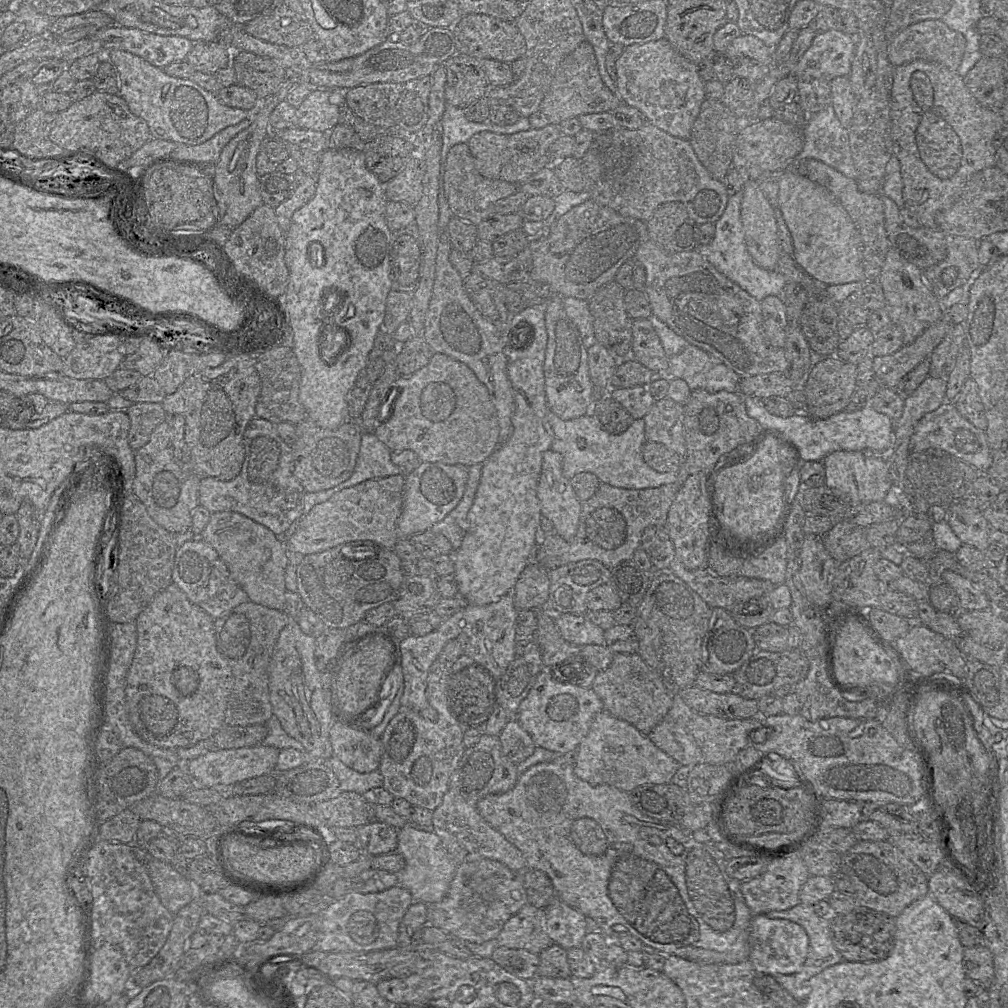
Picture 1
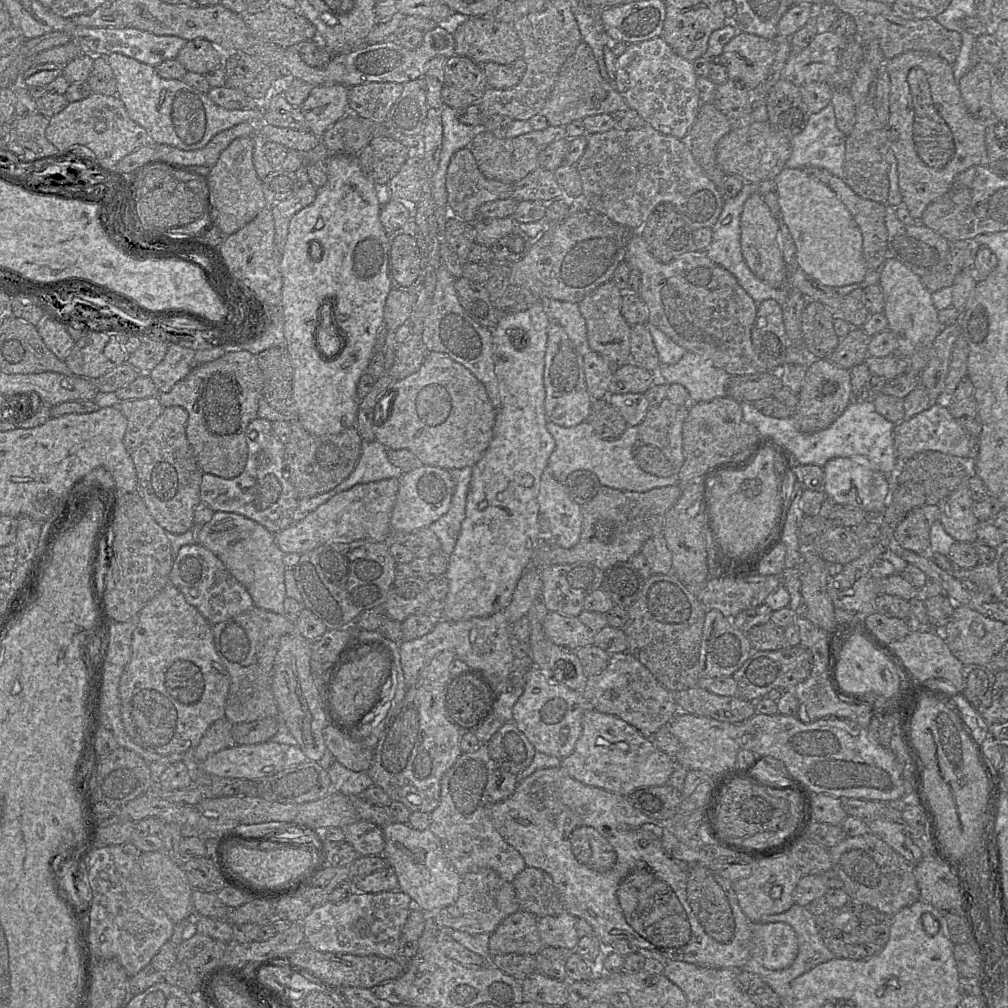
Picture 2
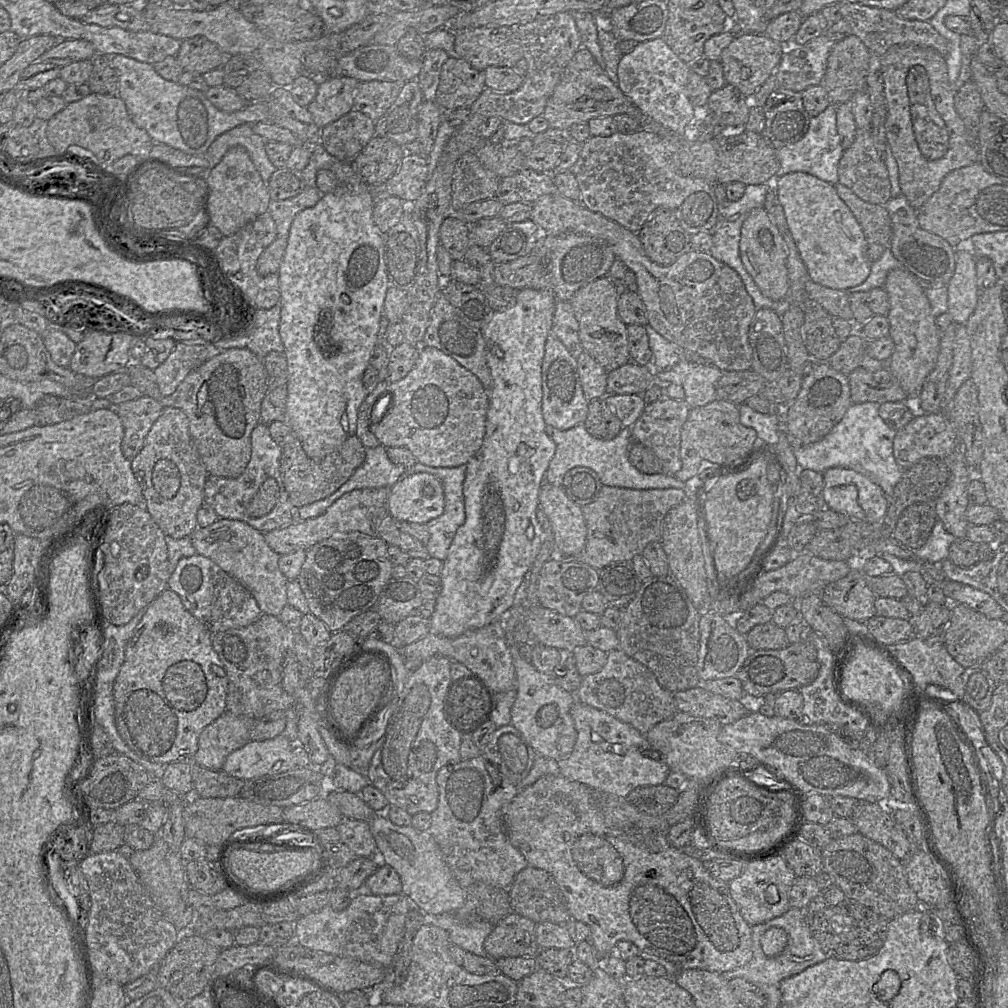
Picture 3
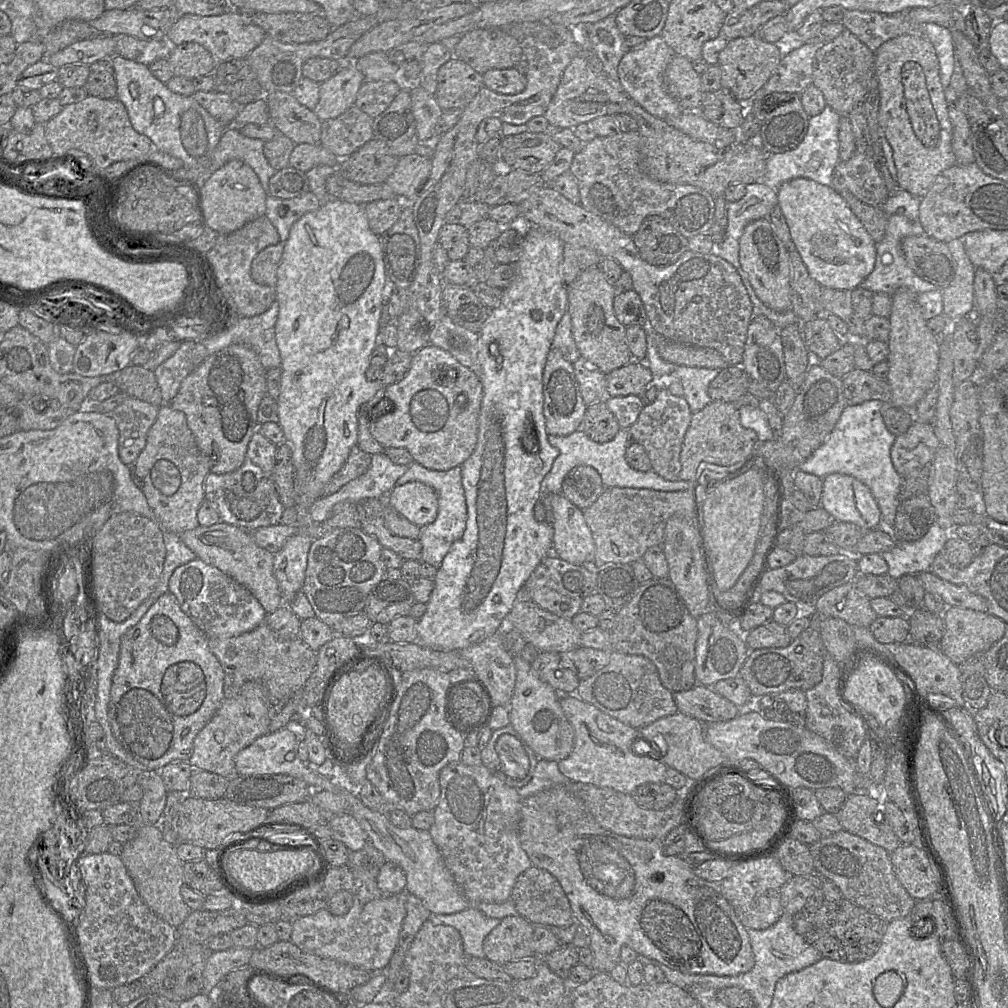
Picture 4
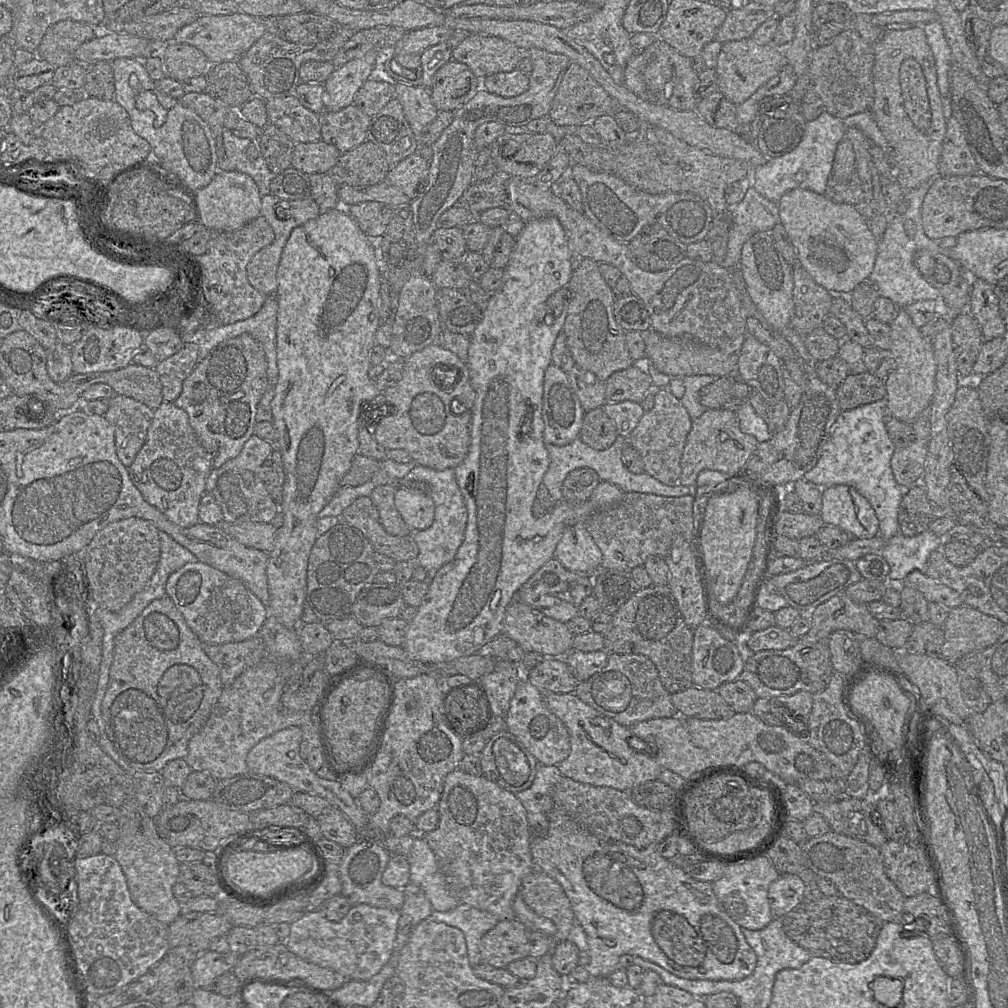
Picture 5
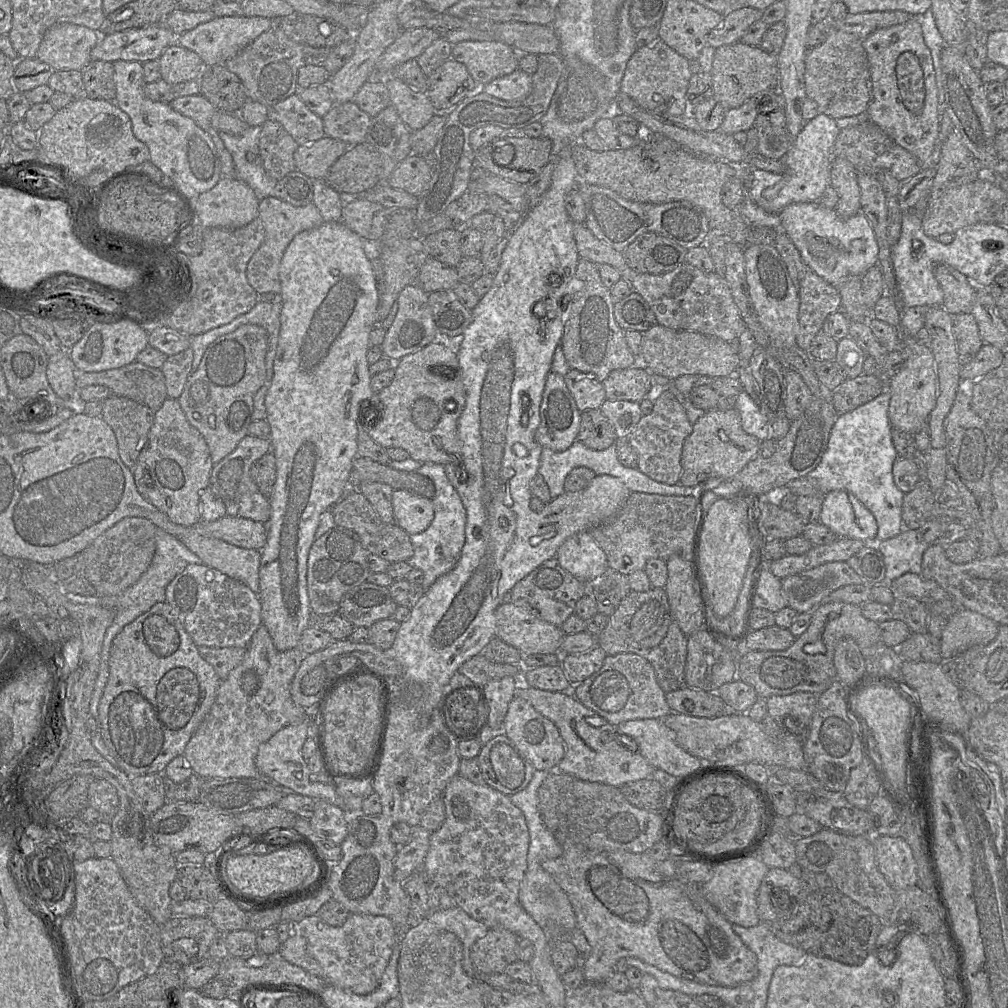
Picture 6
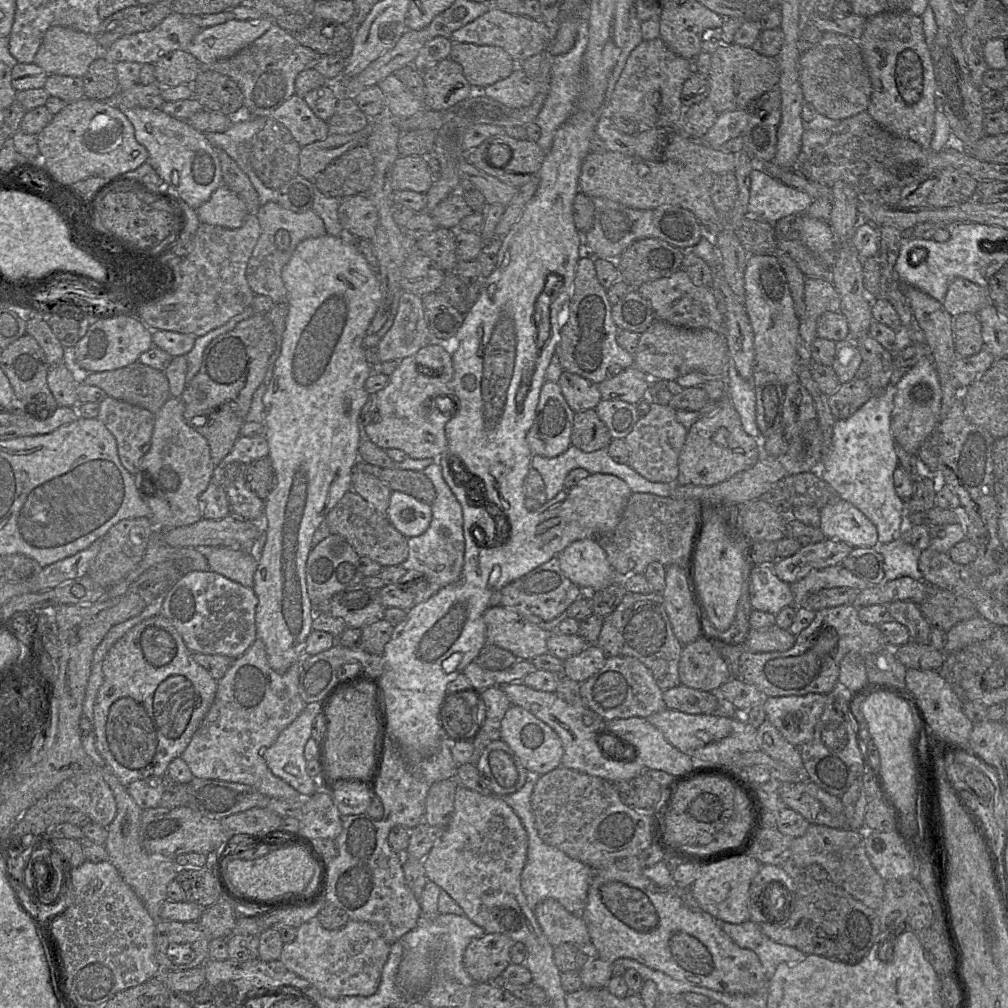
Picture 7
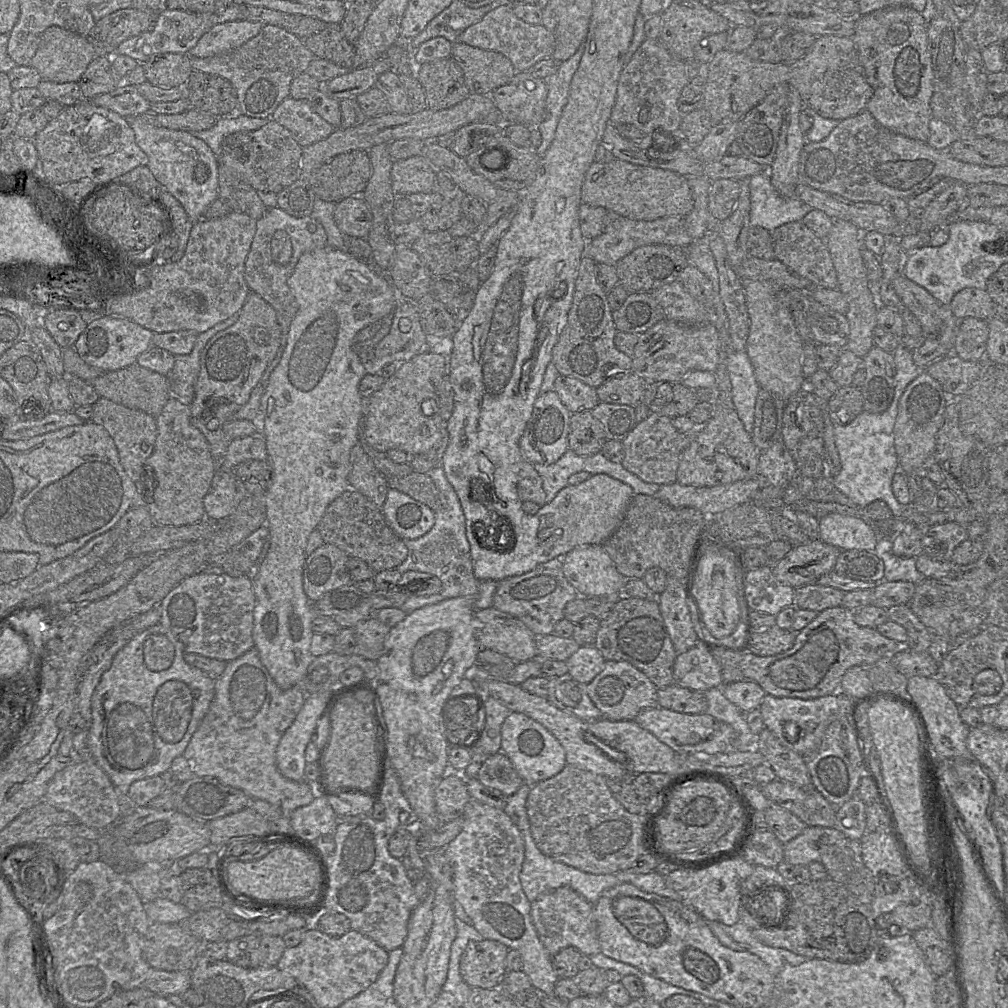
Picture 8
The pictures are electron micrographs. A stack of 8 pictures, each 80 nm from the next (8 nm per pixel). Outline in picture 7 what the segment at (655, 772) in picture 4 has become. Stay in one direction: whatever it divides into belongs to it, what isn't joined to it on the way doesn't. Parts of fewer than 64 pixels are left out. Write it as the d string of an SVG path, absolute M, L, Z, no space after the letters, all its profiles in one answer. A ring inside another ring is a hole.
M522 682L504 684L500 687L507 695L511 705L524 708L557 733L564 750L561 767L600 777L609 782L630 780L646 771L640 760L631 761L631 758L616 760L612 758L611 756L629 755L627 752L617 750L612 744L604 745L607 747L608 753L602 750L597 737L602 737L602 734L598 735L598 731L605 727L606 721L586 706L573 706L559 698L555 692L535 690Z

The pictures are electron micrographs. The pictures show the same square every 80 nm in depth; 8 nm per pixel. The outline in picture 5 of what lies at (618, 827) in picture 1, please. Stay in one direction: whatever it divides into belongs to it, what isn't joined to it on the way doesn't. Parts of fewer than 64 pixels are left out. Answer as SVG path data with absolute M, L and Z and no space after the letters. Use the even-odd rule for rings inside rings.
M555 808L550 811L548 822L548 831L545 835L532 836L531 838L531 857L534 866L556 880L564 890L574 913L576 924L579 924L586 934L590 962L585 968L592 978L607 978L612 972L618 969L619 958L624 954L641 957L661 966L678 977L686 979L741 980L753 972L756 967L756 954L747 943L742 933L742 928L728 915L717 899L712 888L712 882L693 878L685 871L685 868L678 867L671 863L669 859L661 856L658 852L658 844L651 844L645 848L636 848L622 842L599 838L587 831L562 810Z

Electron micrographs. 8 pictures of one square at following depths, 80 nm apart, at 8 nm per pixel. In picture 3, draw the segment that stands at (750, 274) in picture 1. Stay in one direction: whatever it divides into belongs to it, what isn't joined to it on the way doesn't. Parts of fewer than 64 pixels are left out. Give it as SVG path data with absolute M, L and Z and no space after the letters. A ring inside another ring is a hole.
M757 184L757 185L746 185L743 196L737 201L725 202L718 216L718 220L715 228L712 231L713 245L709 251L709 254L718 261L726 264L727 266L734 269L741 277L748 294L754 301L756 310L759 309L771 309L780 317L789 309L791 303L785 297L782 300L772 300L766 297L754 282L752 276L745 269L742 259L740 257L740 240L741 240L741 229L743 222L748 217L749 213L755 208L764 207L767 192L770 188L770 184Z

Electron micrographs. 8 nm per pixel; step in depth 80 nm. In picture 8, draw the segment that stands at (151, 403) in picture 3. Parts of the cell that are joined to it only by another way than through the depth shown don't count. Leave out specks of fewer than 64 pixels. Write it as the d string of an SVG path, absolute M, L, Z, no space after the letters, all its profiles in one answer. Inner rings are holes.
M100 397L93 406L93 422L103 426L113 438L120 463L128 476L136 483L144 475L145 461L153 453L156 436L156 417L137 409L131 409Z

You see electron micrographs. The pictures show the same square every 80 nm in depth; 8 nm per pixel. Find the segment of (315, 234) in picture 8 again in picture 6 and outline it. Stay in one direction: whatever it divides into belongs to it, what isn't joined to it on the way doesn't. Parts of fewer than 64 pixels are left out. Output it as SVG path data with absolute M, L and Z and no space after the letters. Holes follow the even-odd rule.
M273 196L260 200L258 217L264 225L264 241L250 259L246 276L249 284L259 295L266 293L279 295L281 292L279 267L286 248L295 235L305 230L318 228L324 220L313 202L306 206L297 207Z

